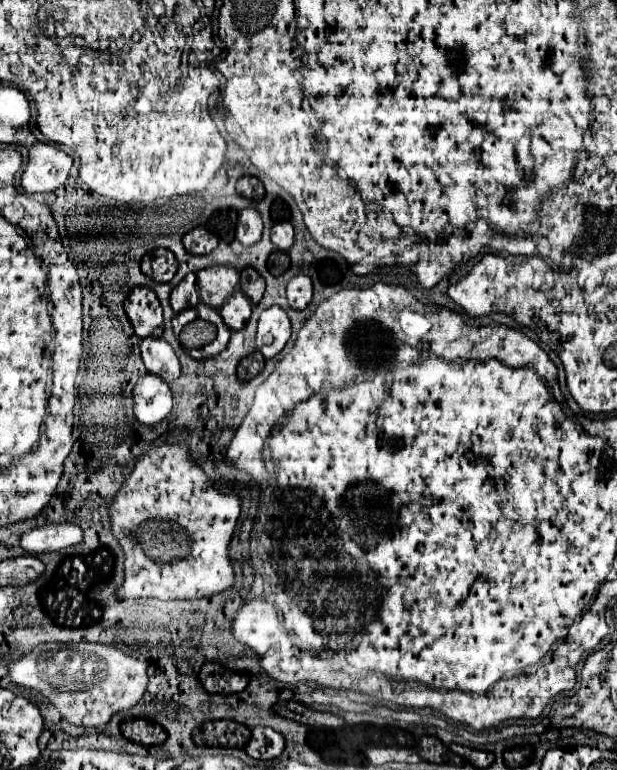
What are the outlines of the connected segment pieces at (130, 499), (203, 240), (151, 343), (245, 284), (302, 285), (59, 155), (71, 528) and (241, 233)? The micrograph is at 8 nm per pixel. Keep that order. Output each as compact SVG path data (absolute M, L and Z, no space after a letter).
M159 445L147 451L119 489L111 505L113 535L125 551L125 583L119 589L121 599L201 599L233 585L233 565L227 557L227 547L239 517L239 497L223 495L213 489L199 465L189 457L187 445Z
M195 227L183 237L183 245L191 255L207 255L217 247L217 243L219 239L213 233L209 233L205 227Z
M161 337L141 339L141 357L149 373L165 379L165 383L173 383L181 375L181 363L175 355L173 347Z
M243 269L241 271L239 287L241 287L241 291L245 291L249 301L255 305L261 301L263 293L265 293L265 281L261 279L261 275L255 269Z
M297 275L289 281L287 285L287 301L293 309L303 311L313 295L313 287L311 287L311 279L307 275Z
M33 143L29 147L29 163L21 177L21 187L27 193L47 193L55 191L59 185L63 185L65 179L65 165L67 165L67 153L61 149L47 145L47 143Z
M73 523L45 525L21 537L21 547L31 555L53 553L53 551L61 551L61 549L67 549L79 543L83 543L83 531L81 527Z
M245 209L239 217L239 225L237 225L237 239L241 241L241 245L249 247L253 243L257 243L261 239L261 231L263 231L263 221L257 209Z

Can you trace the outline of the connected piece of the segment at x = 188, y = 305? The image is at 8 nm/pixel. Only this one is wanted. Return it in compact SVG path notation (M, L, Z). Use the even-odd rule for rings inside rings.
M189 273L173 291L171 291L171 307L175 313L193 309L199 303L199 293L197 293L197 277Z

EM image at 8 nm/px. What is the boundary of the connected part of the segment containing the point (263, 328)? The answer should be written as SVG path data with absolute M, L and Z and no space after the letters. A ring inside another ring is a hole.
M277 305L265 309L259 317L259 329L257 329L257 337L255 337L257 351L265 359L271 359L277 353L281 353L281 349L285 347L289 337L291 337L291 323L289 323L289 317L285 315L285 311Z

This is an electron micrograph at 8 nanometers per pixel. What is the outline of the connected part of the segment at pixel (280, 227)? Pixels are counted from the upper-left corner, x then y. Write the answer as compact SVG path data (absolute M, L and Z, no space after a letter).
M287 221L277 223L277 225L271 229L271 241L273 241L279 249L287 251L287 249L293 245L293 225L287 223Z

